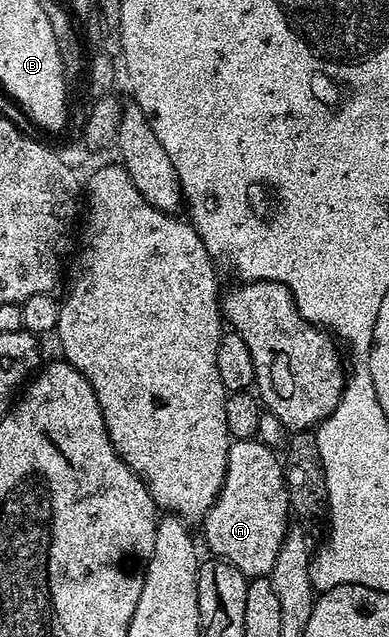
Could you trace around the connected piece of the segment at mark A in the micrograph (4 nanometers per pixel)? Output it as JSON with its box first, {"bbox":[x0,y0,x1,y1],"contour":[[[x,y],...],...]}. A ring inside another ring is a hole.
{"bbox":[201,439,291,579],"contour":[[[257,439],[231,440],[222,489],[201,522],[206,545],[214,552],[211,554],[232,563],[247,579],[267,576],[272,563],[276,563],[291,517],[286,474],[279,454]]]}

